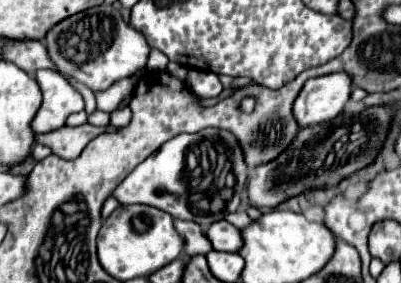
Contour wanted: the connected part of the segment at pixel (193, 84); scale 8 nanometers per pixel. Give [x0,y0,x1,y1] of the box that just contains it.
[187,69,223,97]

